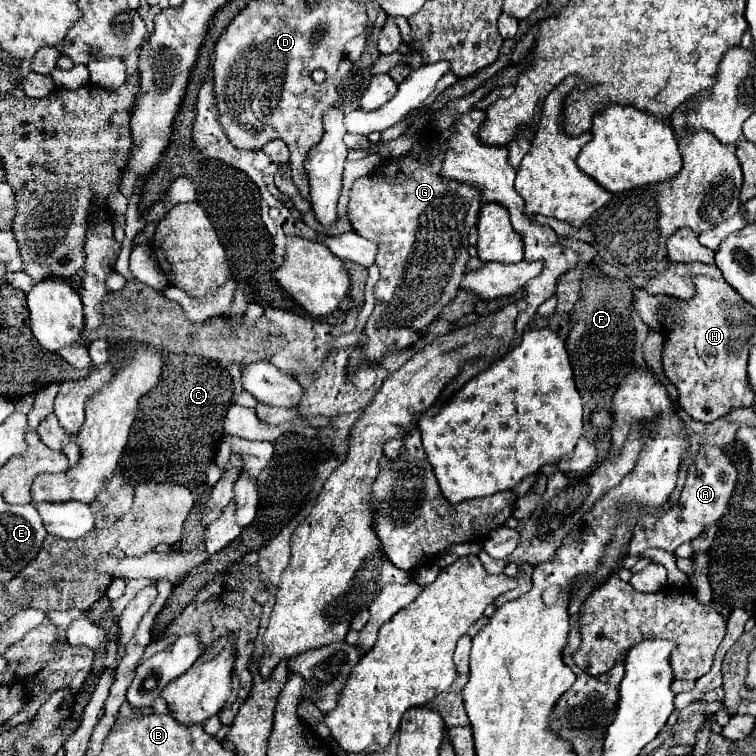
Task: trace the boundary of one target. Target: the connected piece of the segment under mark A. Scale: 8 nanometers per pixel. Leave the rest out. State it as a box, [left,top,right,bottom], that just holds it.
[628,445,738,555]

